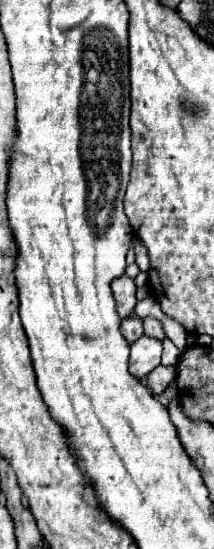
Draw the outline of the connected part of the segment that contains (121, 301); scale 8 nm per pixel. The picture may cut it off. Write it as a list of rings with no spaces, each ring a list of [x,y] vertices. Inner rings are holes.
[[[121,275],[119,279],[115,279],[115,283],[111,285],[113,295],[115,295],[115,303],[117,303],[117,313],[119,317],[131,317],[133,309],[135,309],[135,283],[133,279],[129,279],[127,275]]]

